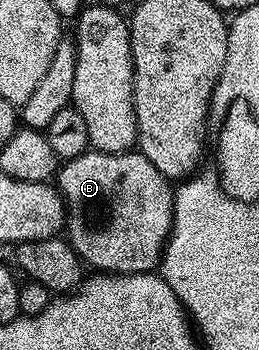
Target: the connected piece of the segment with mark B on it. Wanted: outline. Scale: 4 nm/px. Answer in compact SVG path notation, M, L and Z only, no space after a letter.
M88 151L82 157L74 157L72 161L66 162L58 170L57 188L63 197L63 204L66 206L67 220L65 222L65 237L80 262L92 265L92 270L101 273L149 273L160 264L163 256L163 247L167 243L167 236L171 233L171 207L173 204L173 185L168 177L161 175L149 159L138 151L128 151L125 153L101 153L98 151Z

